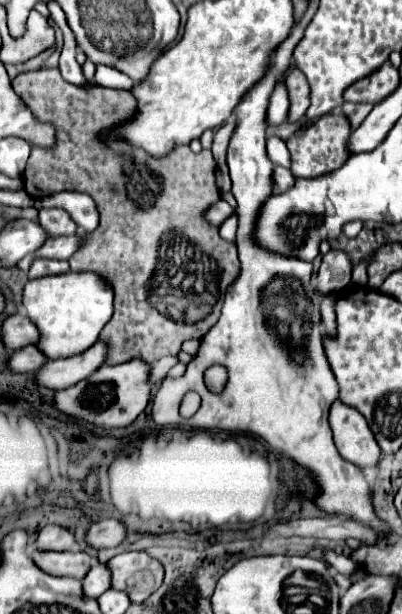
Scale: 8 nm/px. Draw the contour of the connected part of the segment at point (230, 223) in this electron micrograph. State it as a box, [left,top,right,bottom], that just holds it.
[218,214,238,242]

